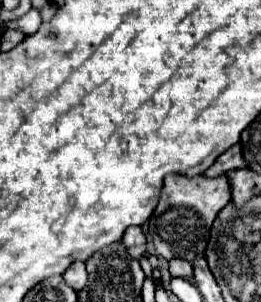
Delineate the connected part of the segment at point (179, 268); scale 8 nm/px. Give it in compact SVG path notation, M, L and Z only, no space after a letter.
M175 258L169 262L169 272L171 276L179 276L179 278L185 278L189 282L193 282L193 268L187 260L181 260L181 258Z

